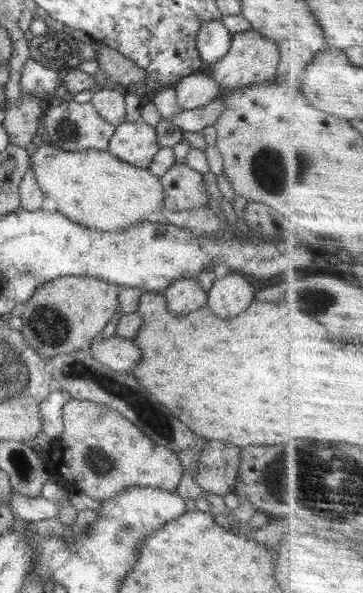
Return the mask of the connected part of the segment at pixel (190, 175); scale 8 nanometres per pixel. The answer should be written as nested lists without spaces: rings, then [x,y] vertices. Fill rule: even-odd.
[[[186,161],[174,163],[160,176],[164,187],[164,204],[166,210],[194,210],[209,204],[209,195],[204,175],[190,168]]]

